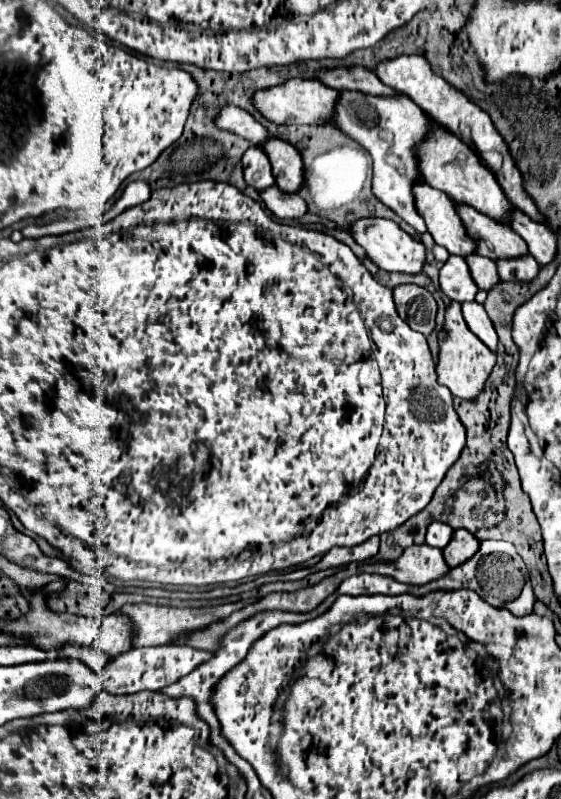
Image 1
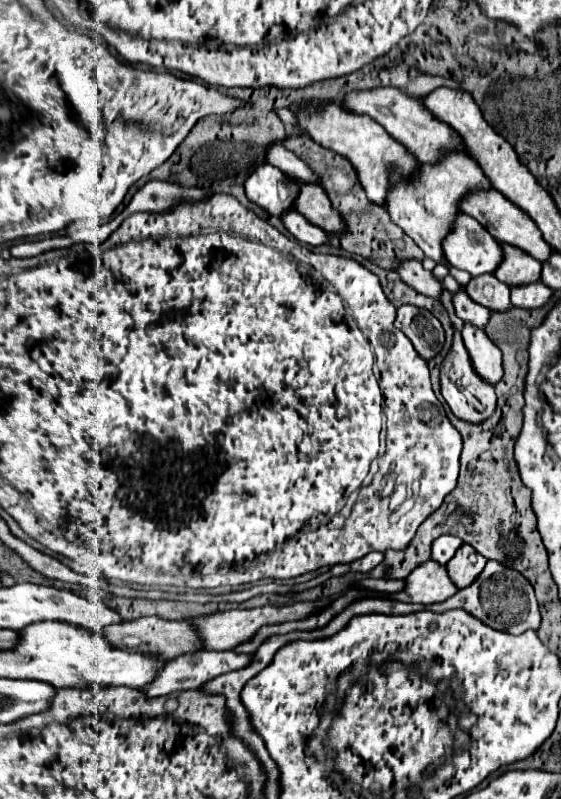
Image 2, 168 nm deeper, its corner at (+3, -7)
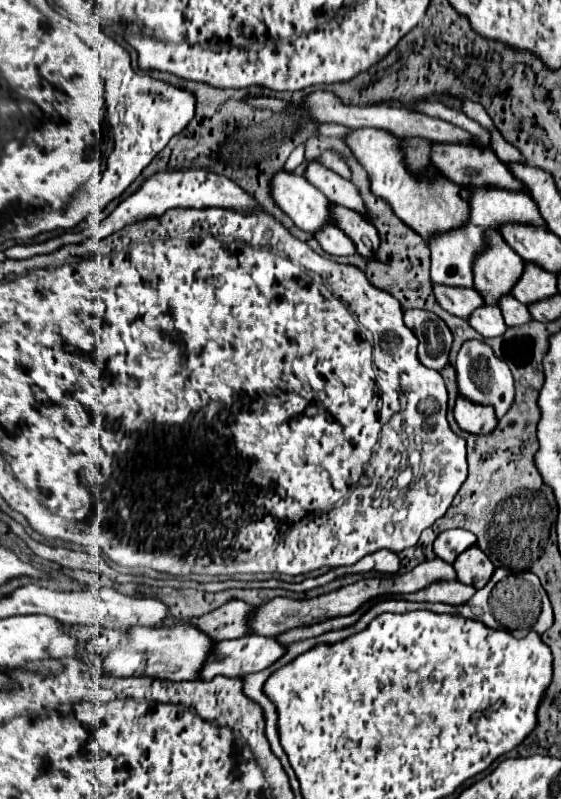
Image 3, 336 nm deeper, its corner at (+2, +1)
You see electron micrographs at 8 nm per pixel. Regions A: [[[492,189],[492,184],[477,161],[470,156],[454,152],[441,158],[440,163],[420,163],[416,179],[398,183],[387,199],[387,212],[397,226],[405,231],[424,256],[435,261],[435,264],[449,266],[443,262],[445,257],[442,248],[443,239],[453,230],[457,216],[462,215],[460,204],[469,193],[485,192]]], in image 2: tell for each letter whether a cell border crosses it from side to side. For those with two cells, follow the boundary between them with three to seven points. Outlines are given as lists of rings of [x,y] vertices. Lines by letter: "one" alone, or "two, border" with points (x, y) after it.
A: one

